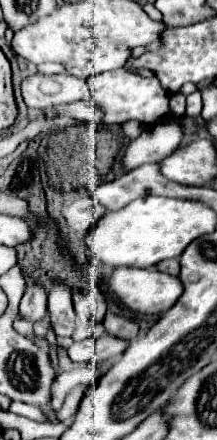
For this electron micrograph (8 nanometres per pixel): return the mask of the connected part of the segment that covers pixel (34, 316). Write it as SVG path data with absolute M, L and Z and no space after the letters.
M30 285L20 301L20 317L32 323L40 323L46 315L46 291L42 287Z

